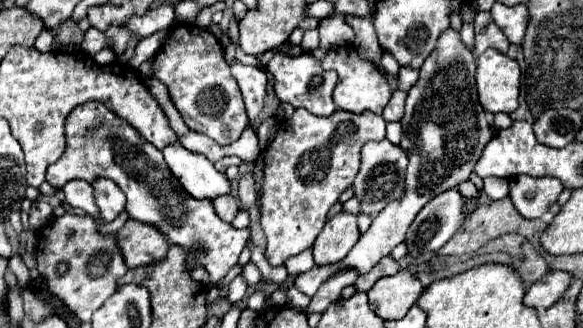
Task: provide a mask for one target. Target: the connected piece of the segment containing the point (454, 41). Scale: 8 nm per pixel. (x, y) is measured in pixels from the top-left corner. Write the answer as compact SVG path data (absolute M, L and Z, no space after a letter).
M449 27L445 33L441 33L435 51L425 59L419 79L407 95L405 115L401 119L401 149L405 149L409 157L403 199L391 201L373 219L369 231L359 237L359 241L353 245L347 257L343 257L339 263L313 267L311 271L299 273L295 277L295 285L301 293L313 297L319 285L325 283L325 279L345 269L353 269L359 275L369 273L369 269L377 265L381 257L389 255L391 249L405 239L409 225L413 223L415 215L425 207L425 203L429 203L445 189L453 189L461 181L469 179L485 145L491 141L491 127L485 119L485 111L477 97L475 69L475 57L471 49L467 49L461 41L459 31Z

